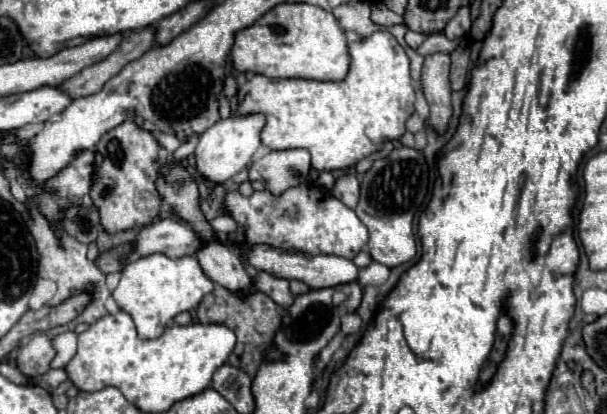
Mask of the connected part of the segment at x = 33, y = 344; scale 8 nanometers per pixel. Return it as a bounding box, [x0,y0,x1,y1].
[16,334,56,378]

